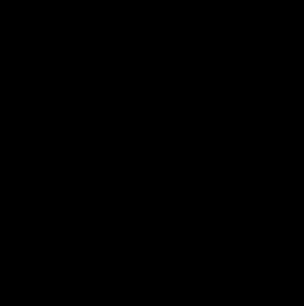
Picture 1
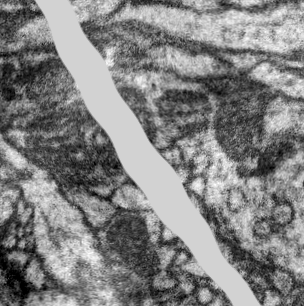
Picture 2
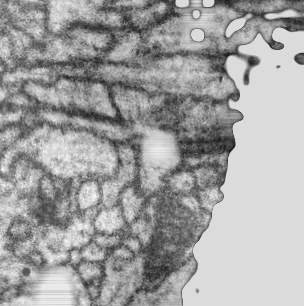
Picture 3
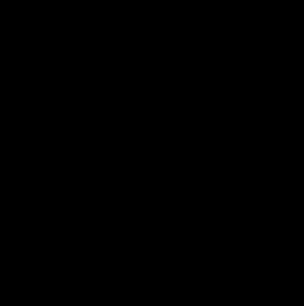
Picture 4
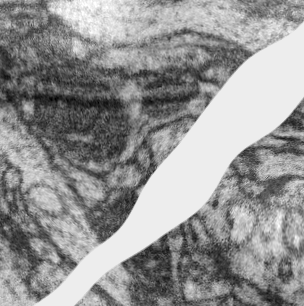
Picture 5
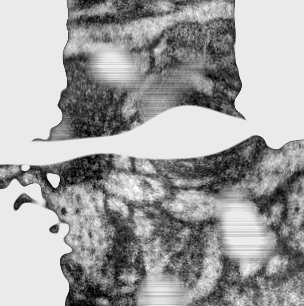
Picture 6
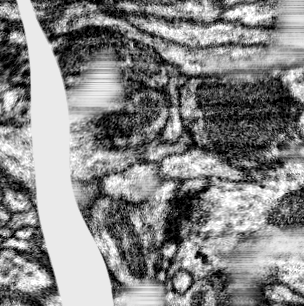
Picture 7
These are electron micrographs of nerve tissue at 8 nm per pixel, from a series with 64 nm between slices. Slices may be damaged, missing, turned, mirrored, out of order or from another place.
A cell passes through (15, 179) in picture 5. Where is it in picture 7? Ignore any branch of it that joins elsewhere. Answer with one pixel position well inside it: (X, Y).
(14, 200)

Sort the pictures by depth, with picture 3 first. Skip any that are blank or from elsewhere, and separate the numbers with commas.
3, 5, 2, 6, 7

